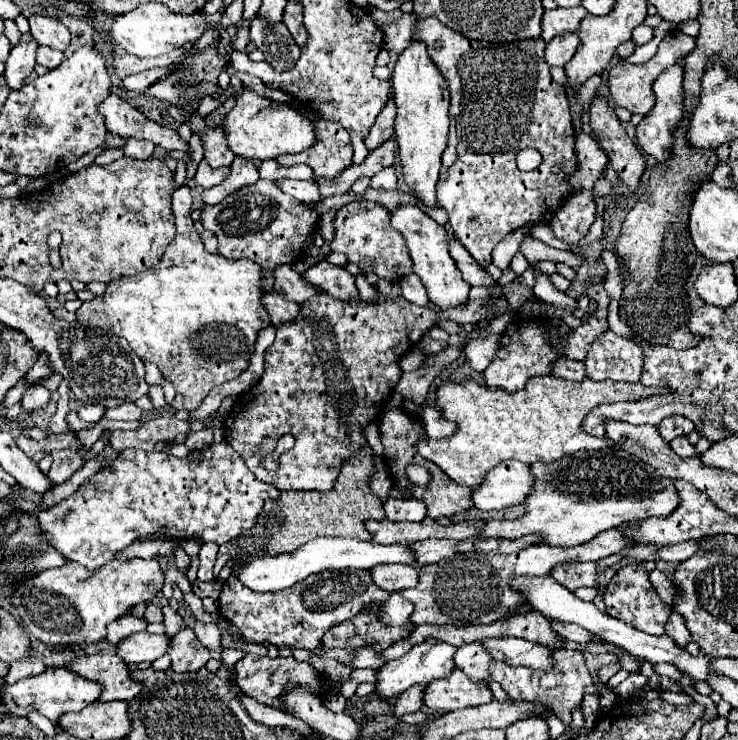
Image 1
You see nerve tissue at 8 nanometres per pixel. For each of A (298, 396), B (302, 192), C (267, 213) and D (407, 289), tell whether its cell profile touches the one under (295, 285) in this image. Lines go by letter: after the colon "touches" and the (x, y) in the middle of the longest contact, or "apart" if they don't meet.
A: touches (309, 298)
B: apart
C: touches (280, 264)
D: apart

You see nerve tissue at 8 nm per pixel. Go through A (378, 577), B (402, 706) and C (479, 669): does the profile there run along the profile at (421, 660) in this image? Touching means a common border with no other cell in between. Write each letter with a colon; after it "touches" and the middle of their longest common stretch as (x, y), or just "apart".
A: apart
B: touches (409, 688)
C: touches (453, 658)

